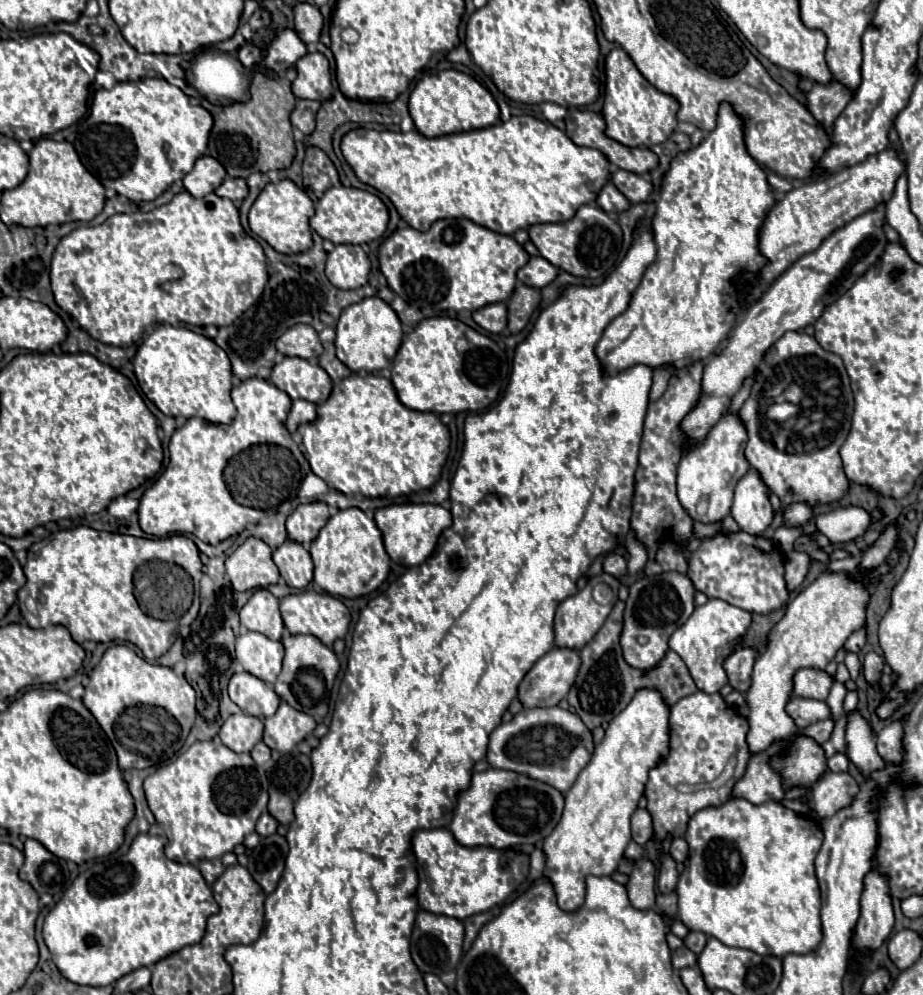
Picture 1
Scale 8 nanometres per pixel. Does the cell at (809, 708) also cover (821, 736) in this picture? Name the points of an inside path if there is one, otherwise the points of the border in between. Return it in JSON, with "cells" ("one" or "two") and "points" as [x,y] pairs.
{"cells":"two","points":[[800,728],[808,727],[811,723],[816,723],[817,721],[821,721],[821,719],[826,719],[827,717],[831,716]]}

